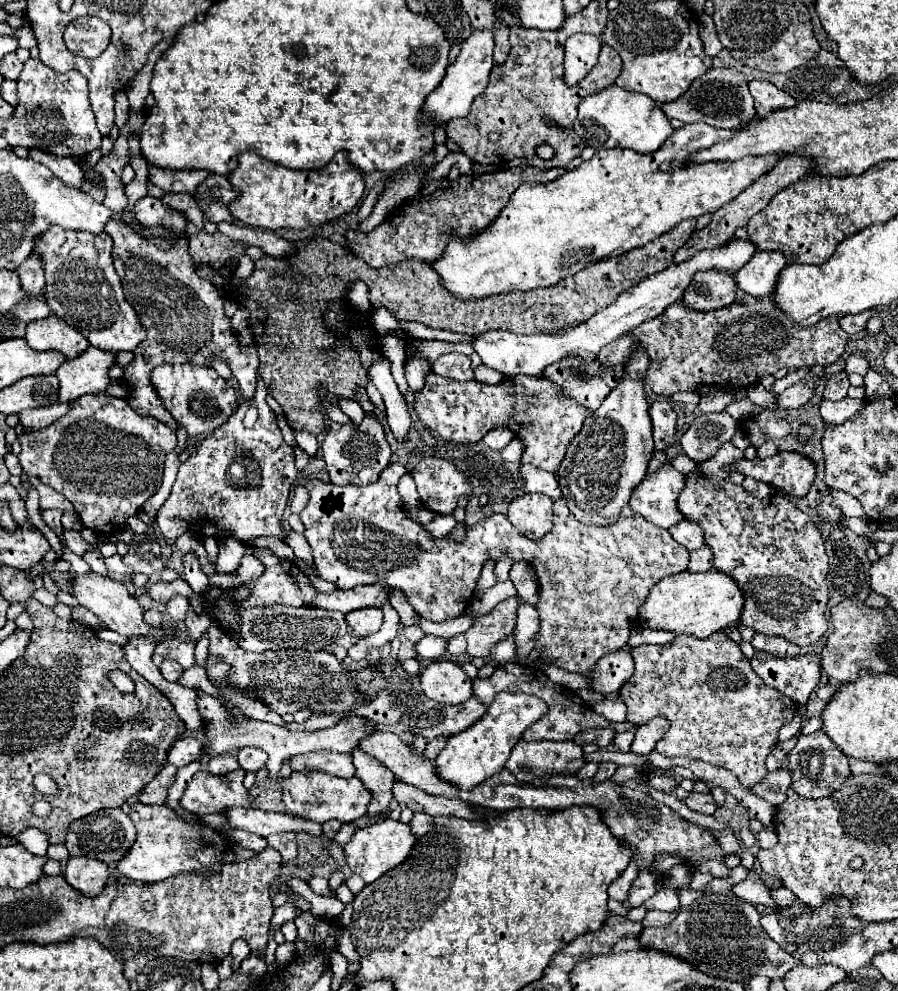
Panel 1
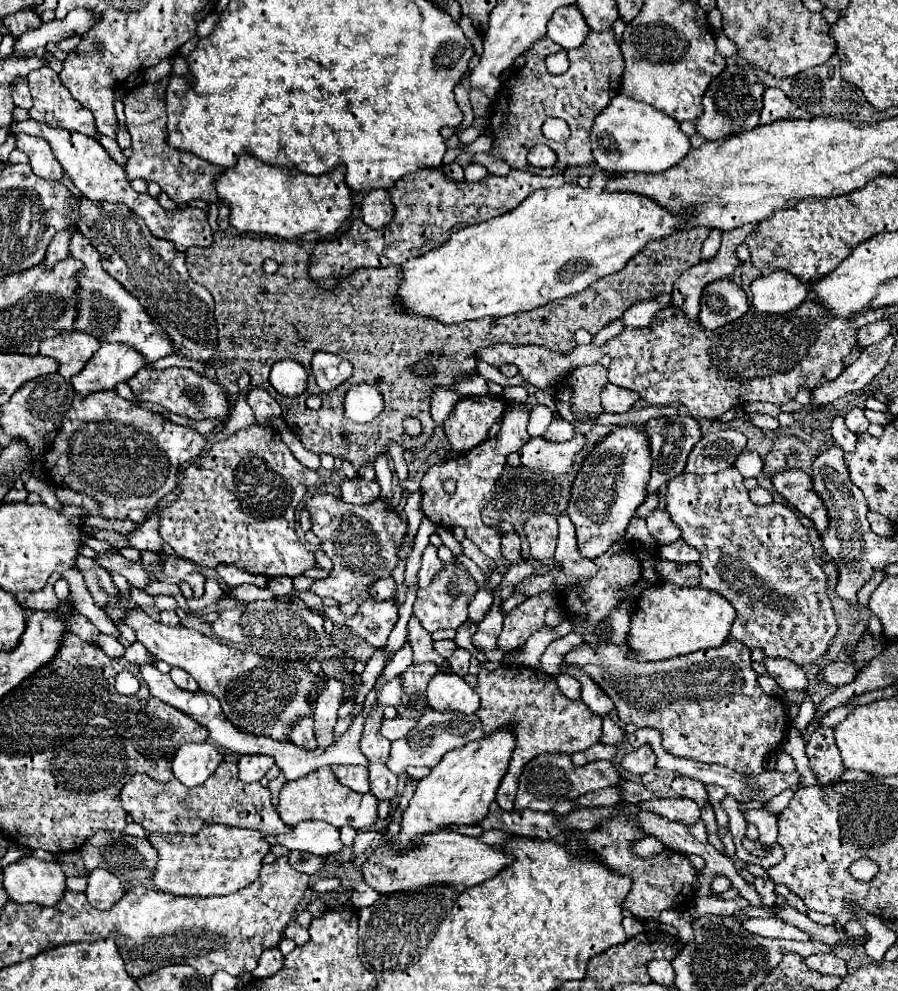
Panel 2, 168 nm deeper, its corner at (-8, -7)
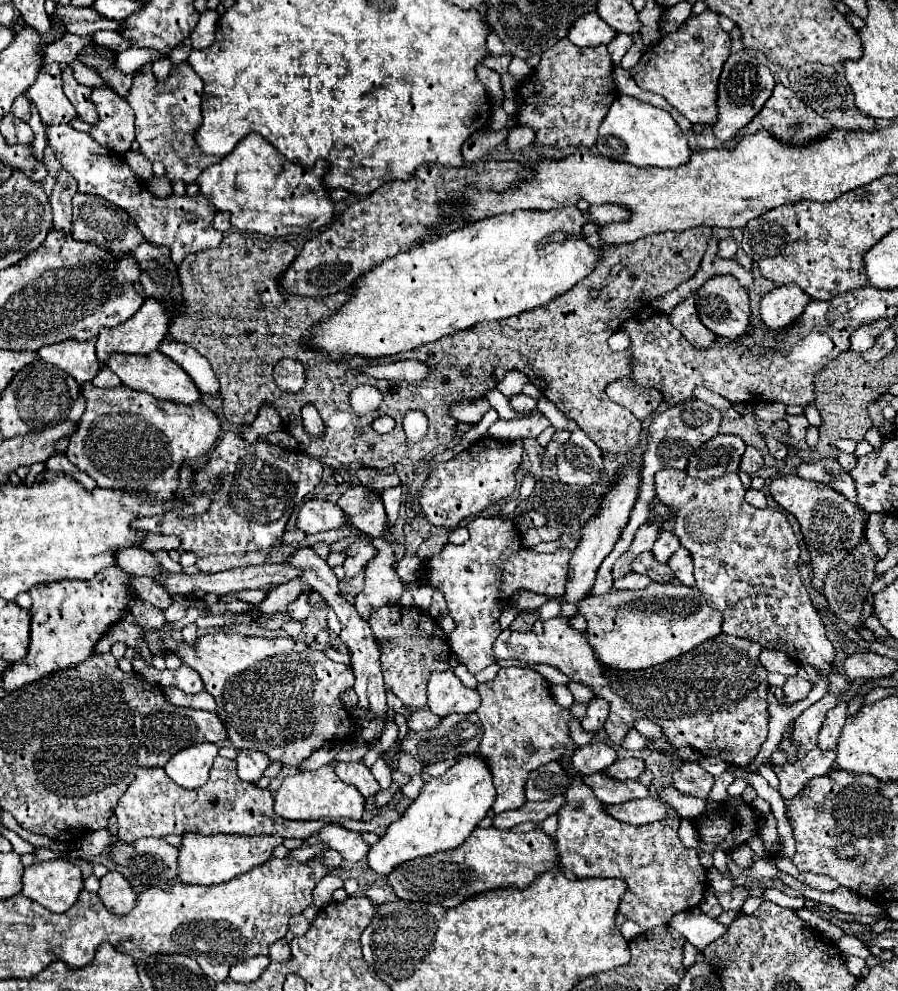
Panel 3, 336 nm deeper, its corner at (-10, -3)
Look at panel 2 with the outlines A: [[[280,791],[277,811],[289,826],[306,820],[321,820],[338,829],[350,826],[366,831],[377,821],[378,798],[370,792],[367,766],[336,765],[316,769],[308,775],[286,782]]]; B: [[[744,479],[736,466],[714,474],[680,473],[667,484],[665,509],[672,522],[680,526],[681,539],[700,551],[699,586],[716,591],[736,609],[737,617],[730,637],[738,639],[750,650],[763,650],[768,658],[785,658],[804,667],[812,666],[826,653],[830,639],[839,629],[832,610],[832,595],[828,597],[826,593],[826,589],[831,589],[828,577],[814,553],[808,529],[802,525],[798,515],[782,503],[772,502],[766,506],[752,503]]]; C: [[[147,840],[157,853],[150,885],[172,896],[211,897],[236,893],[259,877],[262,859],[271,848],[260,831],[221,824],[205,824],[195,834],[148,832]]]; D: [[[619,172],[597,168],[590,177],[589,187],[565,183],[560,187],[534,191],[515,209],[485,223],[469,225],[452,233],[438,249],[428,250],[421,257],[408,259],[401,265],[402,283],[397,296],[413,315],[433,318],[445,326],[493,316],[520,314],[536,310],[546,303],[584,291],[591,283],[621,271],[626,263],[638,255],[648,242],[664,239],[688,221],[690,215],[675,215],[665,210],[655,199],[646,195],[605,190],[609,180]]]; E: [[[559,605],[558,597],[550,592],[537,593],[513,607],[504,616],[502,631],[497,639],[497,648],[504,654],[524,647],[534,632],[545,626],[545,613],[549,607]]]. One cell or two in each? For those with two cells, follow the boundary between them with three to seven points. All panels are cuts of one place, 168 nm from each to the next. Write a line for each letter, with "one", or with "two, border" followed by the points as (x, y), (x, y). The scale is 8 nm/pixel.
A: two, border (332, 767), (332, 773), (343, 784), (356, 791), (369, 792)
B: one
C: one
D: one
E: one

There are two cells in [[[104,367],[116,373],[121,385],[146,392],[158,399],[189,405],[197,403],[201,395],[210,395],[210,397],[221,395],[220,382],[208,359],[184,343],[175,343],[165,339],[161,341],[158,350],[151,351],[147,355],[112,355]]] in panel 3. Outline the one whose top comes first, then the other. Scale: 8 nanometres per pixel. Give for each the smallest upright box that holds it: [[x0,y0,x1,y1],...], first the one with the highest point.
[[158,339,221,397],[104,350,201,405]]

